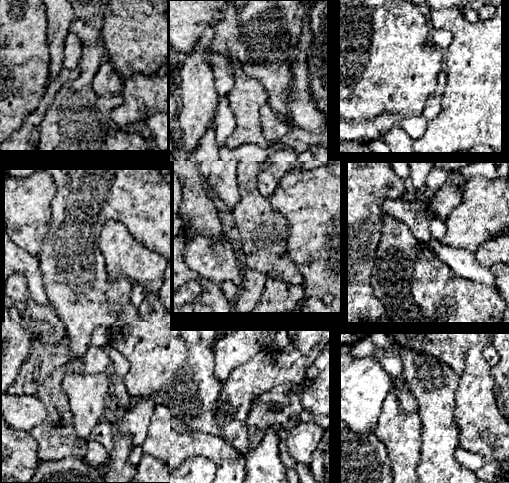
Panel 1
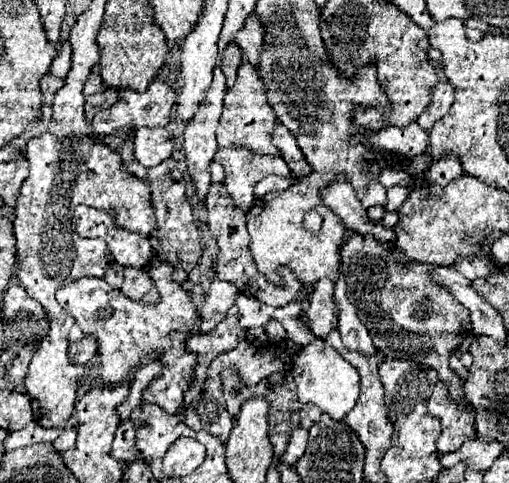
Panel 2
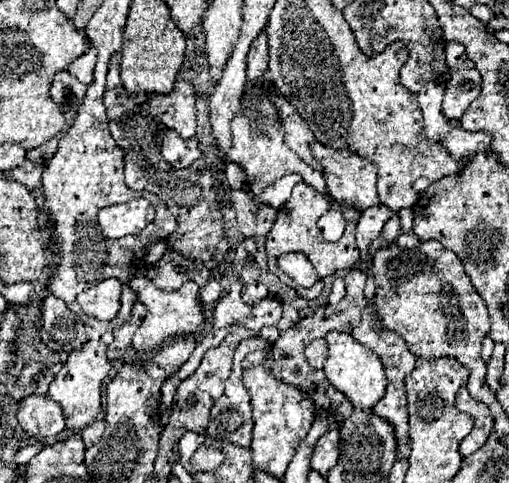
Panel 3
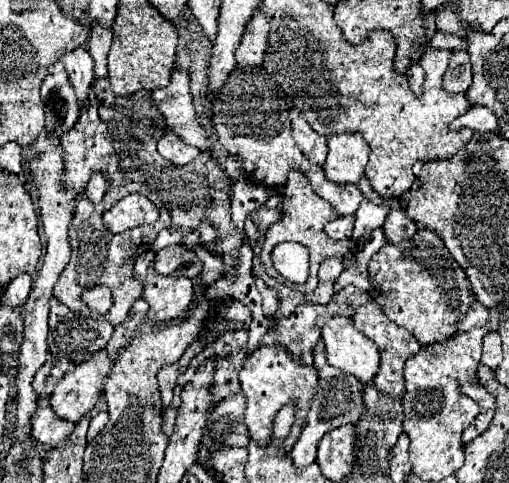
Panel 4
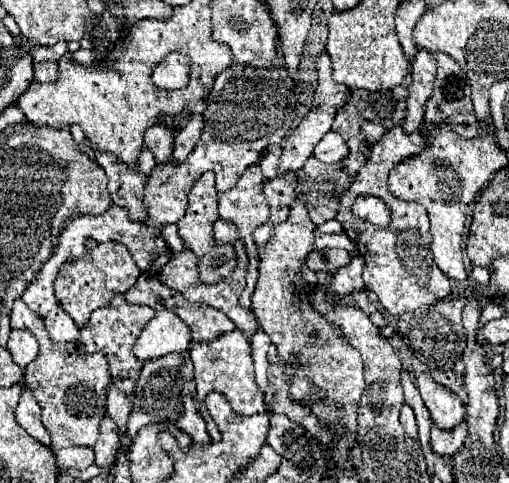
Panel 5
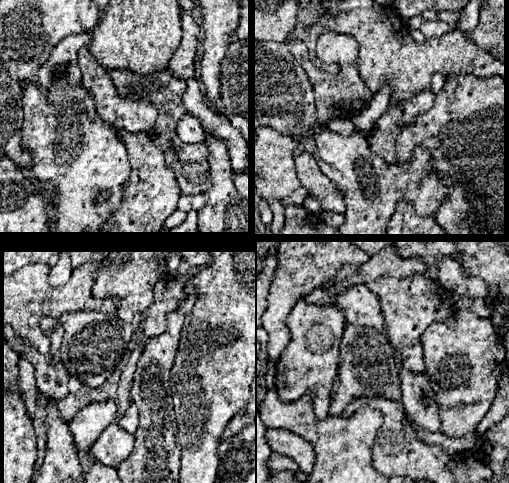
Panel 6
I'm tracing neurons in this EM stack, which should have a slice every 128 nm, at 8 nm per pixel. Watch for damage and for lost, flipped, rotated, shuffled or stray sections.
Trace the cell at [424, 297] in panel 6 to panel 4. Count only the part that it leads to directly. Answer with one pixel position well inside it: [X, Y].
[397, 345]

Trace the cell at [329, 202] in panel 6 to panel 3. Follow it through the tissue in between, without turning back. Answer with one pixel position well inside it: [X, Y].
[296, 231]

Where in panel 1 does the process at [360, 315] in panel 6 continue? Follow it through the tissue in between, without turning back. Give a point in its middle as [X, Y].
[353, 390]

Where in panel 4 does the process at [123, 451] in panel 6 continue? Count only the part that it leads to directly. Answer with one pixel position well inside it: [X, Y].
[46, 428]

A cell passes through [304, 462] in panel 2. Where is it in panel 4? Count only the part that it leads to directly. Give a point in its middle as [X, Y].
[377, 433]

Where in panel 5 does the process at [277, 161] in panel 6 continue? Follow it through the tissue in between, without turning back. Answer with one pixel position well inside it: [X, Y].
[244, 204]

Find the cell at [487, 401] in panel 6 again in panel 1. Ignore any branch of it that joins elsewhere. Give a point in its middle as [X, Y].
[434, 382]

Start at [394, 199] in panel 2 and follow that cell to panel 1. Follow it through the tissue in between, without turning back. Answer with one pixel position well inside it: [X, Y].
[401, 143]

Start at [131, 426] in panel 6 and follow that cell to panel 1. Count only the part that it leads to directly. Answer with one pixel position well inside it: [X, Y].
[97, 454]

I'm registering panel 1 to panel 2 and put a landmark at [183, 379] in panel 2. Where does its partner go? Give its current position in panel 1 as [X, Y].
[197, 387]

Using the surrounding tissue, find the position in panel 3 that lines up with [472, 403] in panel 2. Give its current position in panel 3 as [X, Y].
[497, 401]

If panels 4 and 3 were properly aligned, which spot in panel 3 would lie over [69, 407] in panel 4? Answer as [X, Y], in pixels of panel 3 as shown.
[68, 406]

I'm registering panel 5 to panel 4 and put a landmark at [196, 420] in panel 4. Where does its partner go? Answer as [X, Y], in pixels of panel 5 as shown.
[312, 420]

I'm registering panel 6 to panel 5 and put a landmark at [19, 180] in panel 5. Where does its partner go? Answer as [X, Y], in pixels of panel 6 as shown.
[495, 146]

